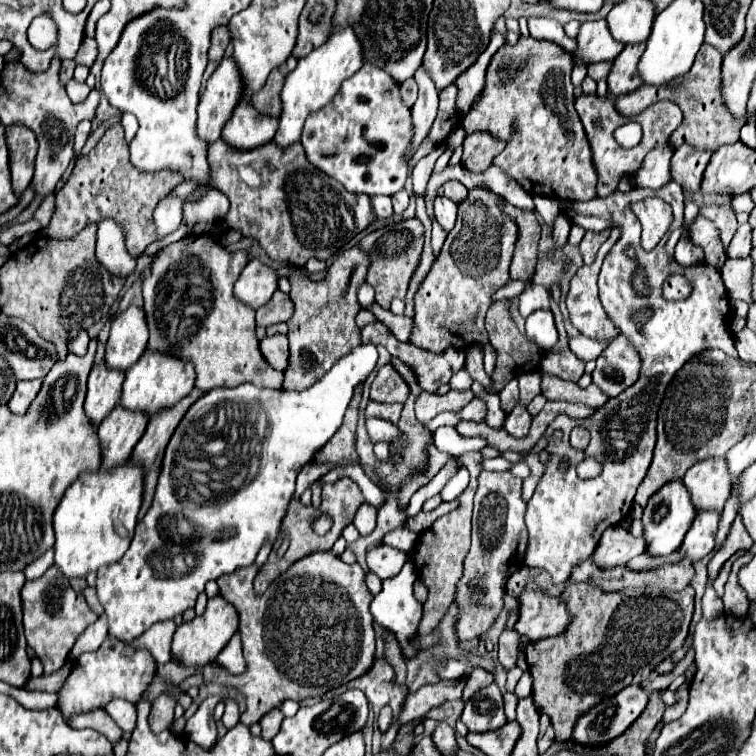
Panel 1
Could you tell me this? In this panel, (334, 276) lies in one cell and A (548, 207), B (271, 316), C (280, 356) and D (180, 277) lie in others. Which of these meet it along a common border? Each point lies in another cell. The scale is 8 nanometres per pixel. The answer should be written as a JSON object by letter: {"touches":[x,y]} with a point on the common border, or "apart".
{"A":"apart","B":{"touches":[293,307]},"C":{"touches":[289,353]},"D":{"touches":[283,380]}}

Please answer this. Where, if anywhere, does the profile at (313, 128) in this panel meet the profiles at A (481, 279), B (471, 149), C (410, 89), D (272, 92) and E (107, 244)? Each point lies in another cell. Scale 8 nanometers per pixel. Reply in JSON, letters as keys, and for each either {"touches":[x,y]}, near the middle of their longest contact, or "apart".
{"A":"apart","B":"apart","C":{"touches":[401,98]},"D":"apart","E":"apart"}

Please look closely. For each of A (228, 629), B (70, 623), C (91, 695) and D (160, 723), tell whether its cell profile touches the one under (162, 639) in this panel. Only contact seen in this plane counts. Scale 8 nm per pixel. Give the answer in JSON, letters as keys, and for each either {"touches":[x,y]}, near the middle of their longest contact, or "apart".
{"A":{"touches":[171,643]},"B":"apart","C":{"touches":[147,652]},"D":"apart"}

